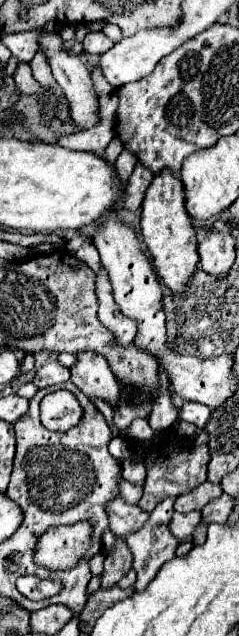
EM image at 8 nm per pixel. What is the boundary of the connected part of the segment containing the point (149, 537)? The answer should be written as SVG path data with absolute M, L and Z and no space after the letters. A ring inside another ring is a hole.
M168 497L158 503L156 509L150 513L148 523L140 531L126 537L126 543L134 555L132 567L138 573L134 585L136 591L146 589L146 585L152 581L152 577L156 577L160 567L176 553L178 539L168 529L168 523L174 515L174 501L176 497Z

